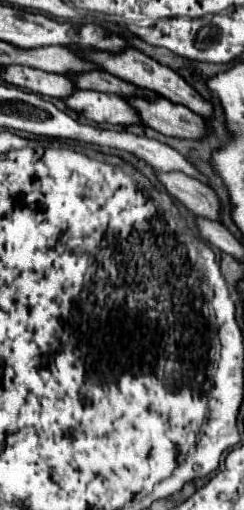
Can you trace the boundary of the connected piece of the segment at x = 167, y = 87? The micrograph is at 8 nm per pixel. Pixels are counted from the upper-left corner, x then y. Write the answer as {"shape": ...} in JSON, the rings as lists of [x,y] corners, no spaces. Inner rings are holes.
{"shape":[[[125,50],[121,54],[107,54],[107,52],[79,52],[79,56],[83,58],[89,58],[89,60],[95,60],[95,64],[103,64],[103,70],[107,70],[109,74],[115,74],[123,80],[133,80],[133,84],[137,86],[143,86],[143,88],[149,88],[149,90],[155,90],[159,92],[163,98],[171,100],[171,102],[177,102],[177,104],[183,104],[187,106],[189,110],[193,110],[195,114],[203,116],[203,118],[213,118],[213,104],[209,100],[205,100],[203,96],[199,96],[199,92],[195,88],[191,88],[177,72],[173,72],[171,68],[159,64],[157,60],[145,56],[143,52],[139,50]]]}

